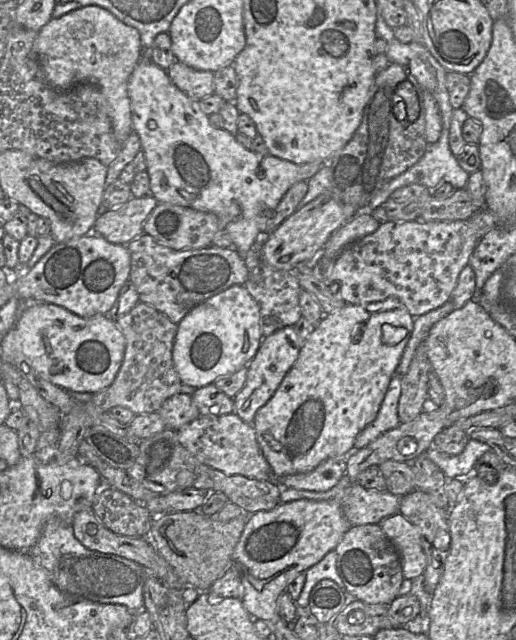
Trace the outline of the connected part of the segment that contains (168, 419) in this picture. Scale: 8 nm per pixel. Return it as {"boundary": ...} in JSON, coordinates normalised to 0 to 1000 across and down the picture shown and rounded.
{"boundary":[[[341,614],[326,622],[306,641],[322,670],[345,673],[357,664],[388,650],[372,620],[357,614]]]}

